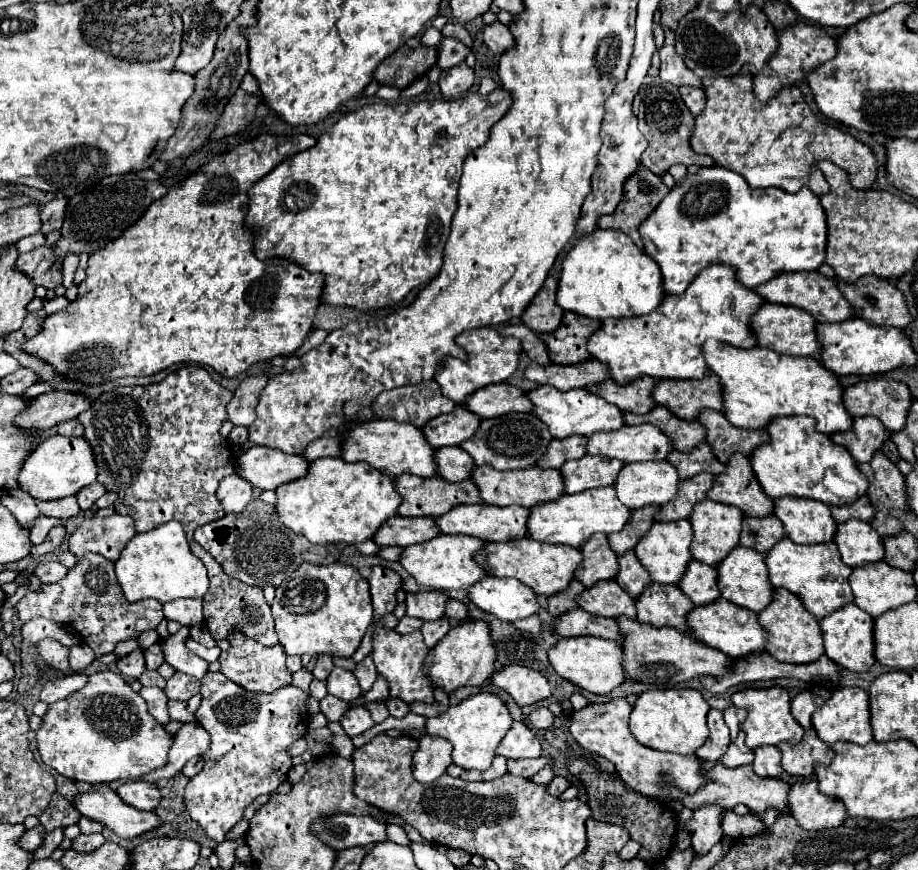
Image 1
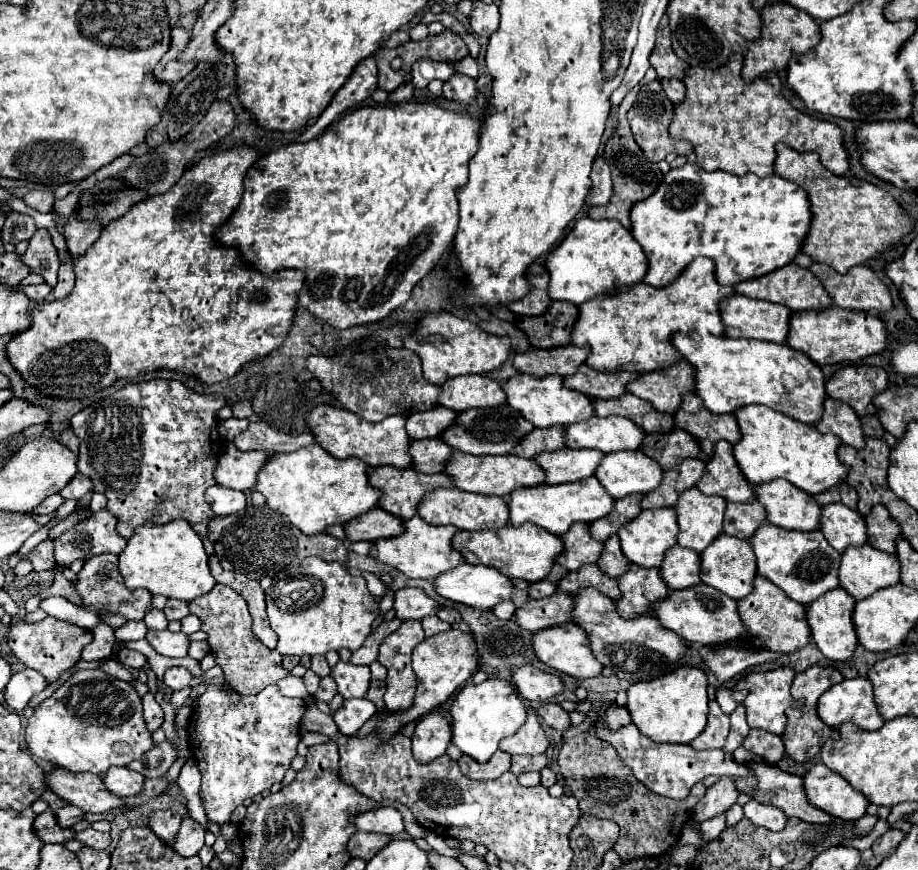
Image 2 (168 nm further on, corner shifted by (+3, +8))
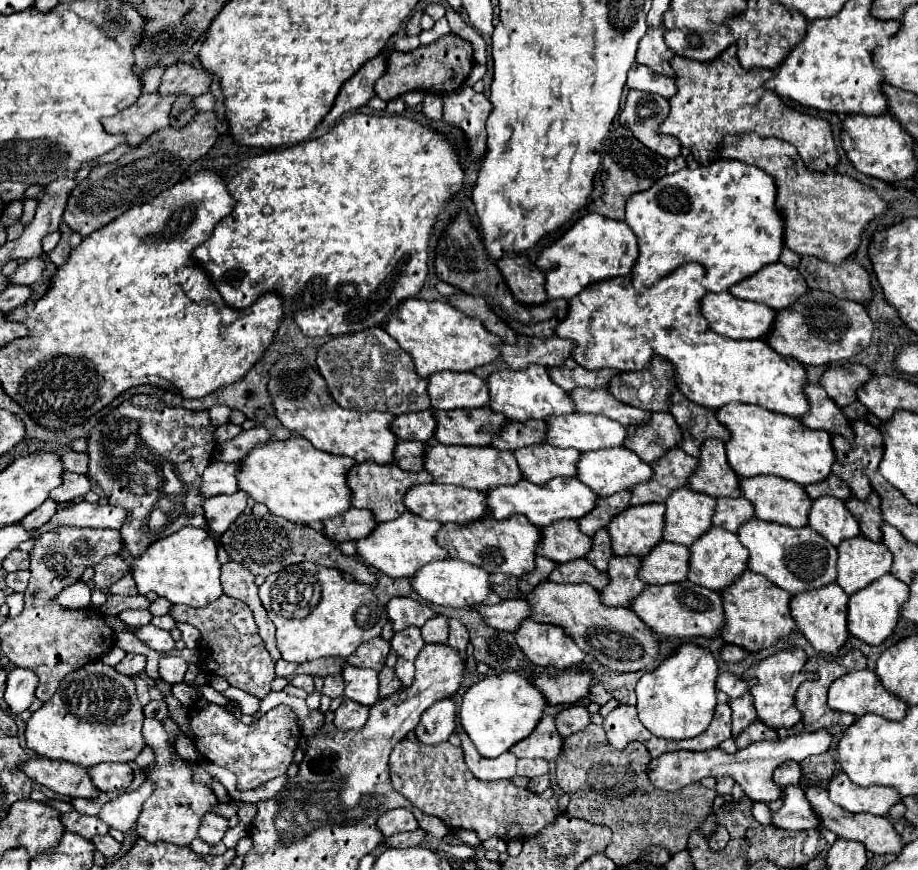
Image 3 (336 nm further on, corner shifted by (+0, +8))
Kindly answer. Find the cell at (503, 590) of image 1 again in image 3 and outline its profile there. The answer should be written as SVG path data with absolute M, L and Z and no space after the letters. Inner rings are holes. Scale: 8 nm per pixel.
M444 559L444 561L434 561L424 565L412 577L412 587L428 603L444 605L444 607L476 607L492 593L490 573L486 573L478 565L468 565L466 561L460 559Z

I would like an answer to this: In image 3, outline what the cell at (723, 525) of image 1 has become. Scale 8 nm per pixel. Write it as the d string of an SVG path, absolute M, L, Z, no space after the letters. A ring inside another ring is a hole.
M688 487L676 489L666 499L666 527L664 541L690 547L712 527L712 513L716 499L696 493Z

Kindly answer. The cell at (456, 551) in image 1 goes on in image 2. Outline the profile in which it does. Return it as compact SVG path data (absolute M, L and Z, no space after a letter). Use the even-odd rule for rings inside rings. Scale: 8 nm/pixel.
M415 515L415 517L403 521L401 535L373 541L369 557L395 567L397 571L401 571L403 575L407 575L411 579L433 579L433 577L437 577L437 573L449 571L449 569L457 567L457 563L463 563L463 557L451 547L451 539L457 531L459 529L455 529L451 525L445 525L445 527L429 525Z

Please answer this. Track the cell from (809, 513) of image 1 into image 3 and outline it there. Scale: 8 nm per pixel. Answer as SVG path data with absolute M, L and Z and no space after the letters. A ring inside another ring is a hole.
M778 477L740 479L742 495L754 503L756 517L788 527L806 527L812 499L794 481Z

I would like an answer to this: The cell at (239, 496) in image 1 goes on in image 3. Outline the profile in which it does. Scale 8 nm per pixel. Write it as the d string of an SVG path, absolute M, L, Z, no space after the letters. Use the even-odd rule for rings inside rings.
M236 491L232 495L216 495L204 501L204 515L212 533L222 535L228 525L246 509L248 495L244 491Z

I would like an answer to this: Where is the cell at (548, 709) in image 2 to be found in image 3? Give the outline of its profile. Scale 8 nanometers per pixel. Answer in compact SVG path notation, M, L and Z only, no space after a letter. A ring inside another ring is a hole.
M570 705L570 707L562 709L560 713L556 713L554 719L556 719L558 733L566 739L568 735L584 729L590 723L590 713L582 705Z

